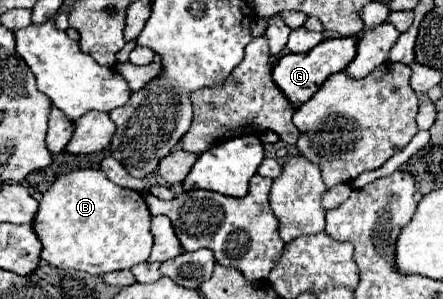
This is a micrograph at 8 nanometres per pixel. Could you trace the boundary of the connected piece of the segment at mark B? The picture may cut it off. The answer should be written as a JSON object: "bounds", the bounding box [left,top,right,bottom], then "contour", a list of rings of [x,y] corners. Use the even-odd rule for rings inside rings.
{"bounds":[33,169,153,275],"contour":[[[79,169],[61,175],[43,195],[33,229],[43,243],[41,259],[49,265],[103,275],[149,259],[153,247],[149,221],[151,215],[141,193],[117,187],[101,169]]]}

